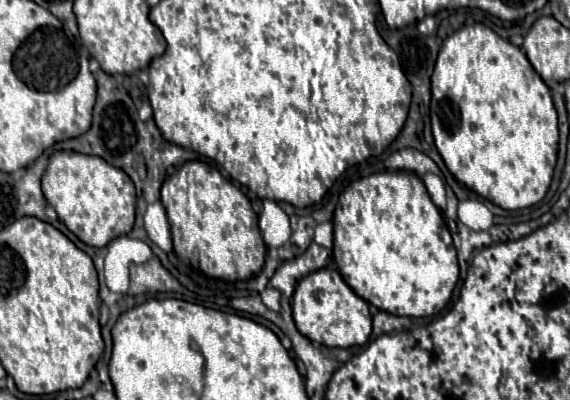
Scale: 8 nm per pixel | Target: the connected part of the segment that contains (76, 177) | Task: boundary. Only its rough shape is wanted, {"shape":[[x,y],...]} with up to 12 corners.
{"shape":[[60,151],[46,201],[86,245],[134,225],[132,179],[100,157]]}

